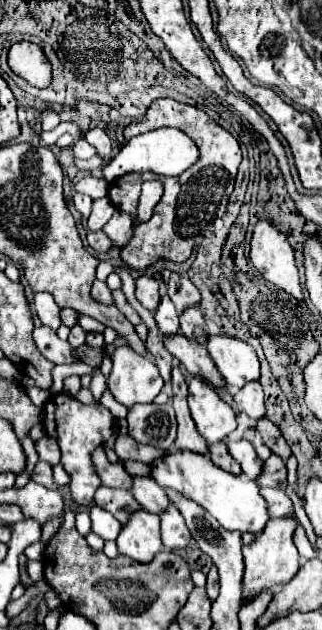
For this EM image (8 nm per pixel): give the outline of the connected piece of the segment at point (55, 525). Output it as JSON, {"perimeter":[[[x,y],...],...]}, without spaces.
{"perimeter":[[[54,516],[54,520],[50,520],[50,522],[46,522],[46,524],[42,526],[42,542],[44,542],[44,544],[58,532],[60,524],[62,524],[62,516]]]}

